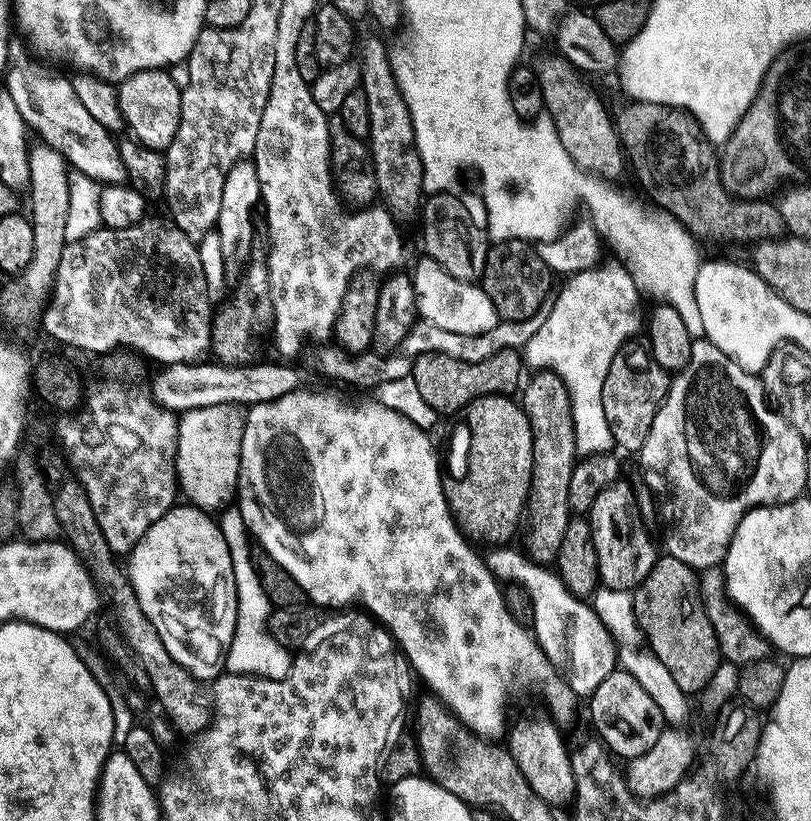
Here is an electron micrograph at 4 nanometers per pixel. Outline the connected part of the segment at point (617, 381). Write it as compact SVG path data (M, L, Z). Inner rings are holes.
M636 342L623 343L618 352L612 356L610 370L606 370L606 382L602 382L602 410L606 410L606 422L610 422L613 445L621 453L639 454L650 434L650 426L654 426L654 418L668 396L670 373L658 364L643 343L640 343L641 345L632 343Z

